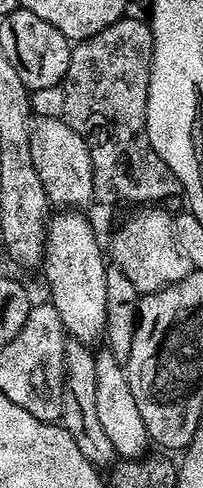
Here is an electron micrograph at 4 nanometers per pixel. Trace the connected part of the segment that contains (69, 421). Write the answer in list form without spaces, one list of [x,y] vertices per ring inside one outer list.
[[[69,338],[64,344],[64,392],[62,393],[62,426],[74,437],[74,445],[82,449],[82,457],[90,461],[97,469],[108,469],[117,462],[118,456],[114,445],[110,445],[110,437],[102,430],[98,421],[97,401],[94,397],[95,374],[93,350],[87,343],[79,343]]]

